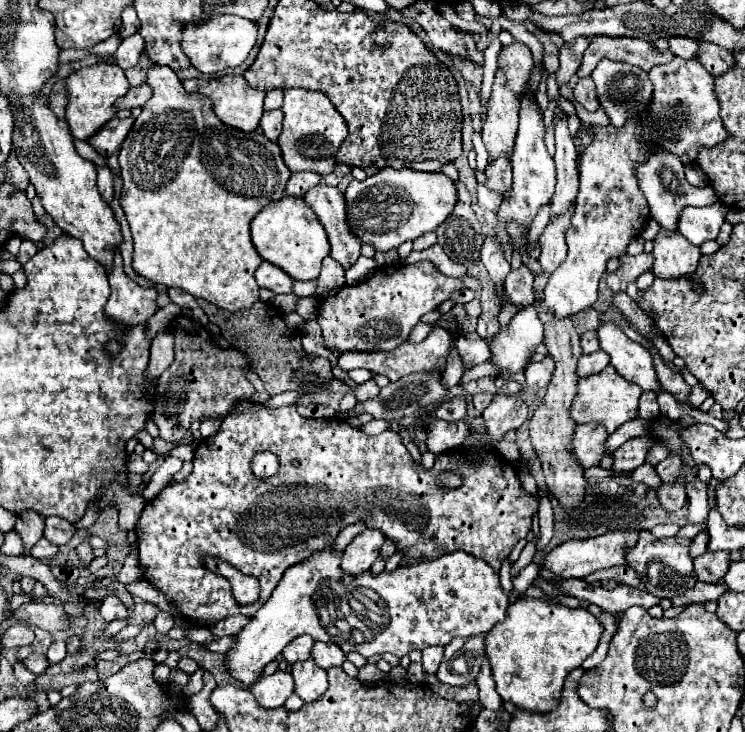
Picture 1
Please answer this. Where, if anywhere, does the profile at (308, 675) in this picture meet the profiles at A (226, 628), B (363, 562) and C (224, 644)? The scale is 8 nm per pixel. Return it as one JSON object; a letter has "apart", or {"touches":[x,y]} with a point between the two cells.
{"A":"apart","B":"apart","C":"apart"}

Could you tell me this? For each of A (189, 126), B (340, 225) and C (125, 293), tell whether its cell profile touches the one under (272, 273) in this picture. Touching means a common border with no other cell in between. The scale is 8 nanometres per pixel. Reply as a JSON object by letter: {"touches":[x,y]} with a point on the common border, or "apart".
{"A":{"touches":[254,274]},"B":"apart","C":"apart"}

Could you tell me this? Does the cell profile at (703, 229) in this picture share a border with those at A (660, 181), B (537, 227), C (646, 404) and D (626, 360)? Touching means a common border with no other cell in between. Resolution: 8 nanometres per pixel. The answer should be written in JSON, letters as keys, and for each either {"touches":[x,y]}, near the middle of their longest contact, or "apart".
{"A":{"touches":[692,206]},"B":"apart","C":"apart","D":"apart"}

